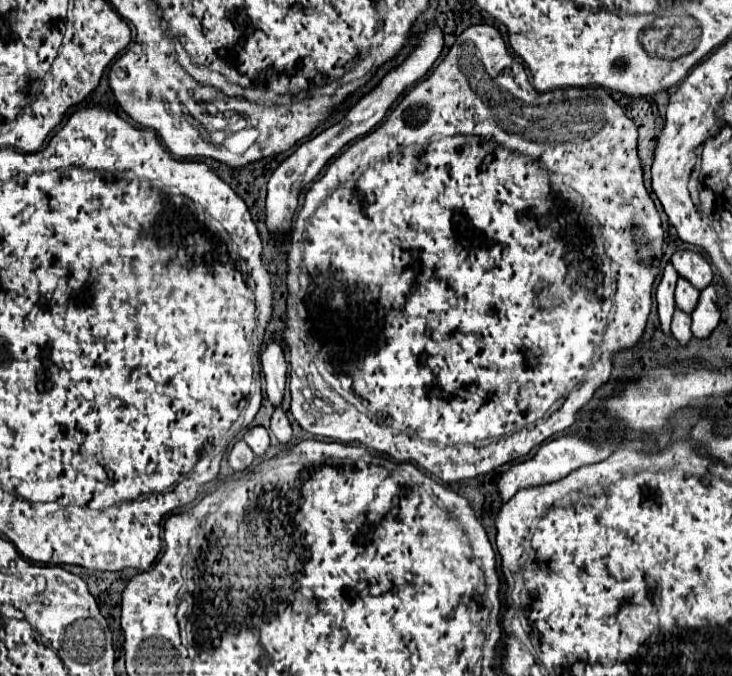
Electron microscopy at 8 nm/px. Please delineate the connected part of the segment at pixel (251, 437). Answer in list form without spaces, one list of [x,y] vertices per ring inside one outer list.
[[[260,425],[246,429],[244,441],[250,445],[250,449],[254,451],[254,455],[262,455],[262,453],[268,449],[268,445],[270,445],[268,431],[266,431],[264,427],[260,427]]]

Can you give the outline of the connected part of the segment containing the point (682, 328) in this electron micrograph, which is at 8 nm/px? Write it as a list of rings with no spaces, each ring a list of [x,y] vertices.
[[[676,307],[674,317],[672,317],[672,335],[674,335],[682,345],[686,345],[686,343],[690,341],[690,337],[692,337],[690,323],[692,323],[690,315],[686,315],[686,311],[678,311],[678,307]]]

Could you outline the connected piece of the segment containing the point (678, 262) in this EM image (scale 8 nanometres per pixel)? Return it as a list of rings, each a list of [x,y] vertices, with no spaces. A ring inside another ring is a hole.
[[[682,249],[672,255],[672,265],[676,267],[678,275],[688,279],[694,287],[704,289],[712,281],[712,269],[710,263],[702,253],[696,253],[692,249]]]

